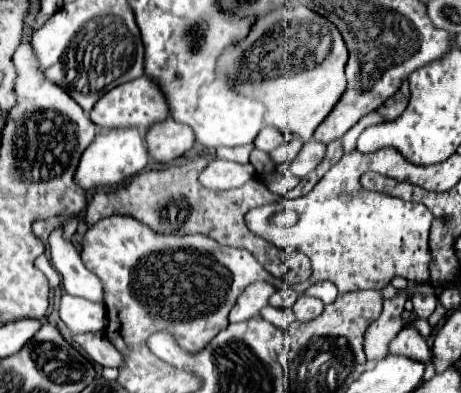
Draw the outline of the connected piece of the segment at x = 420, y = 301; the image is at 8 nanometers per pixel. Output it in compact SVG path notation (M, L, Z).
M414 293L412 295L412 305L414 305L414 313L422 319L428 319L436 307L436 297L428 295L428 293Z

